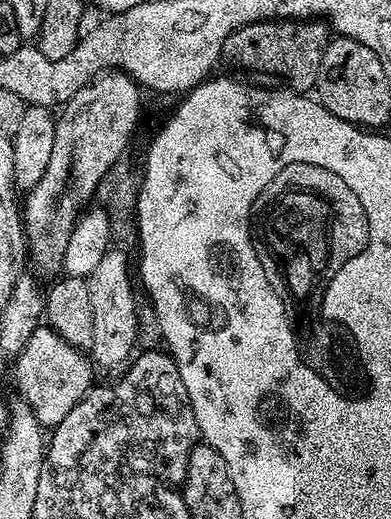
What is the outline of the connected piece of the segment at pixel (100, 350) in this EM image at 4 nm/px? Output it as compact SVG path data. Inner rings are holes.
M110 248L101 263L87 278L90 304L93 305L94 340L90 347L91 359L99 366L116 366L125 362L135 351L138 336L138 306L134 294L134 276L130 274L127 256L117 248Z

